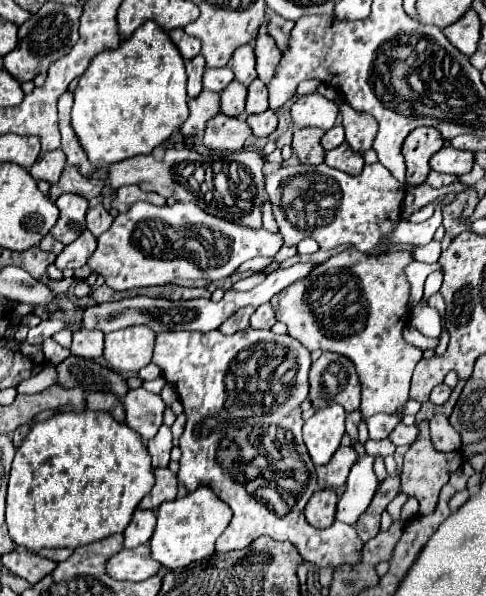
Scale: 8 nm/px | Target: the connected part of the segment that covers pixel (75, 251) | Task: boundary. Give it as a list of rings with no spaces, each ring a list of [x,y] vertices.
[[[83,230],[83,234],[75,242],[67,244],[65,250],[57,256],[55,266],[59,270],[65,270],[65,268],[77,270],[87,264],[87,258],[95,252],[95,248],[97,248],[97,238],[89,230]]]

